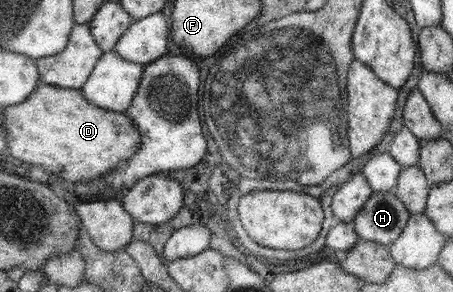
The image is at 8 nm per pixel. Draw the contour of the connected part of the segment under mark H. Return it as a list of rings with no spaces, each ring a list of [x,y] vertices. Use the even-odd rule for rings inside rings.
[[[392,191],[372,192],[352,219],[359,239],[390,247],[408,222],[408,211]]]

